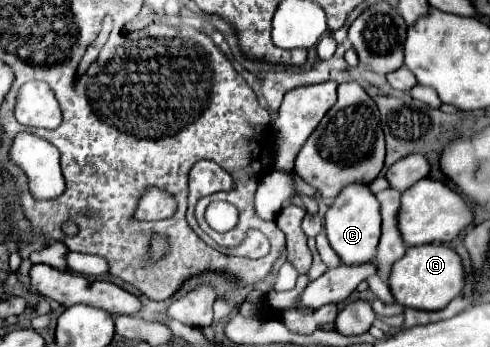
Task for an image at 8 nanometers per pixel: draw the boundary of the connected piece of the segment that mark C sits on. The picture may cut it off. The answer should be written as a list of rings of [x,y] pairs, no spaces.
[[[363,183],[347,185],[337,197],[335,203],[325,213],[325,233],[333,251],[341,257],[345,265],[365,265],[375,259],[379,235],[381,235],[381,215],[375,195]]]

